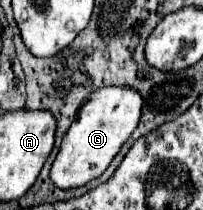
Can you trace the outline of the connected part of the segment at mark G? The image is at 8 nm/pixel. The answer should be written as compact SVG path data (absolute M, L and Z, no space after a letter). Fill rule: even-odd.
M106 86L90 94L86 104L80 108L76 122L66 132L60 152L52 164L50 180L58 188L78 188L88 184L90 180L98 178L112 158L120 152L122 144L130 138L130 134L136 130L142 114L142 96L128 88L128 86Z

